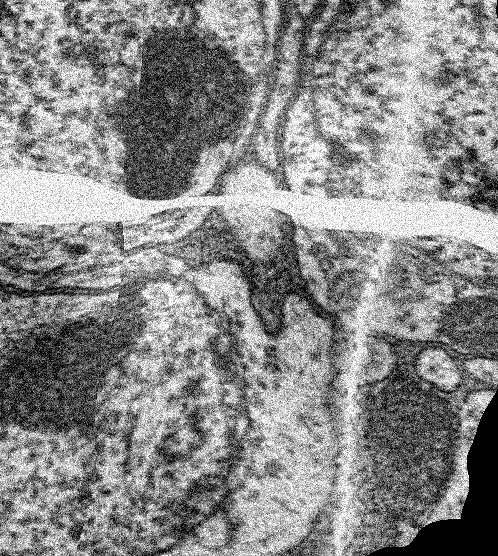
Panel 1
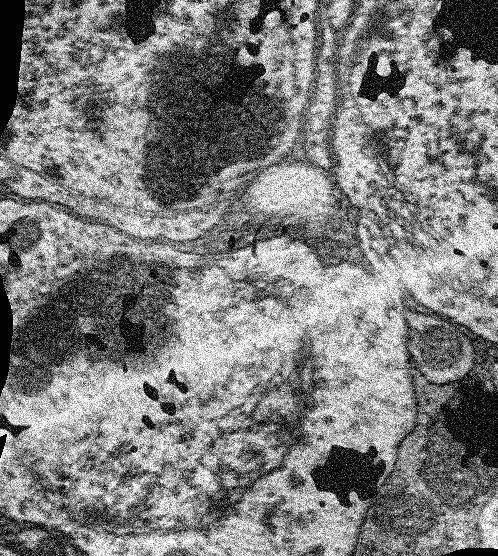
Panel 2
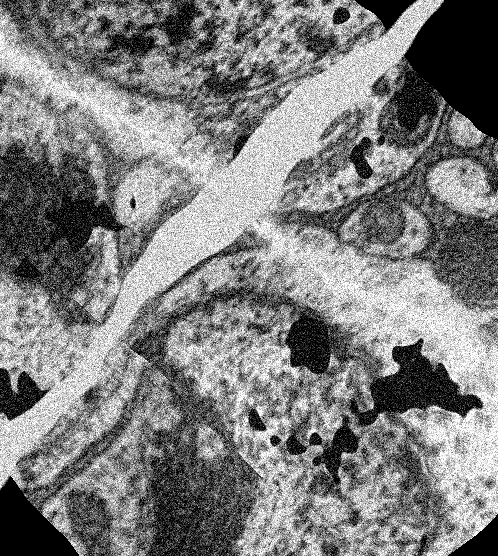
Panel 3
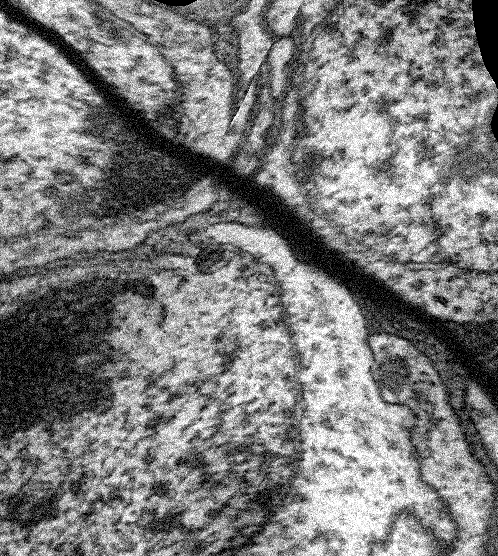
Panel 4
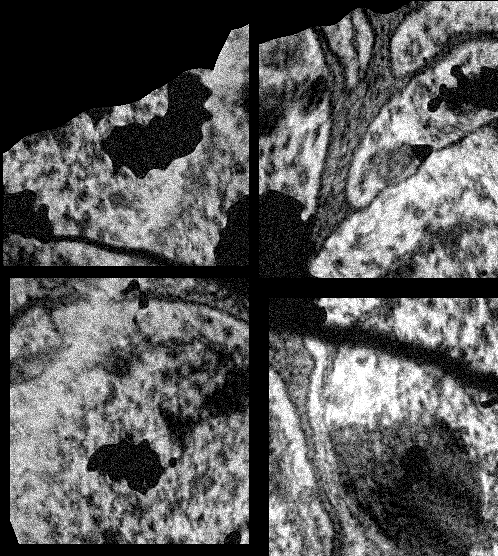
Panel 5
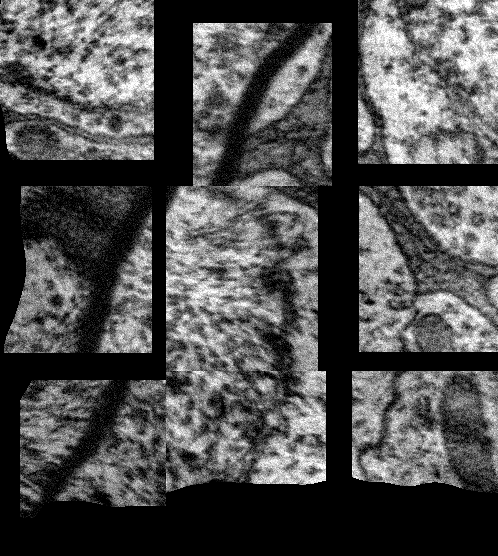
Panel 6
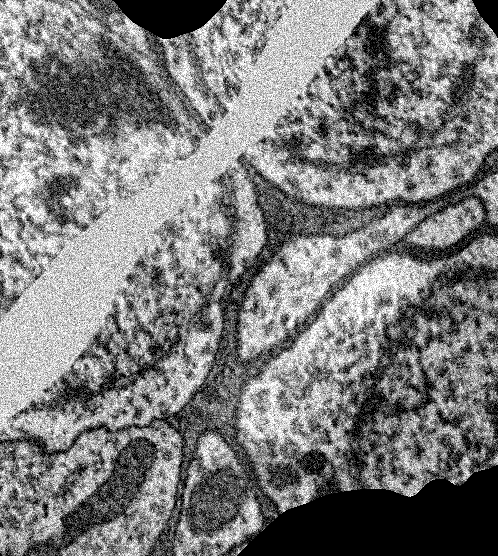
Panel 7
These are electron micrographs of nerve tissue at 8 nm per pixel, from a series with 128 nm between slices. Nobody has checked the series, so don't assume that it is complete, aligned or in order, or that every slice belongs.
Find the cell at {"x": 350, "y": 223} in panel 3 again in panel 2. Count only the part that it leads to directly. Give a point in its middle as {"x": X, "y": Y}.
{"x": 444, "y": 354}

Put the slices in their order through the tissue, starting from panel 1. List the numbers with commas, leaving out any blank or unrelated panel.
1, 2, 3, 4, 5, 6, 7

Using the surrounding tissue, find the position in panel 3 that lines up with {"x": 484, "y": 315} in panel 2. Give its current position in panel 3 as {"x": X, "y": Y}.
{"x": 375, "y": 161}

